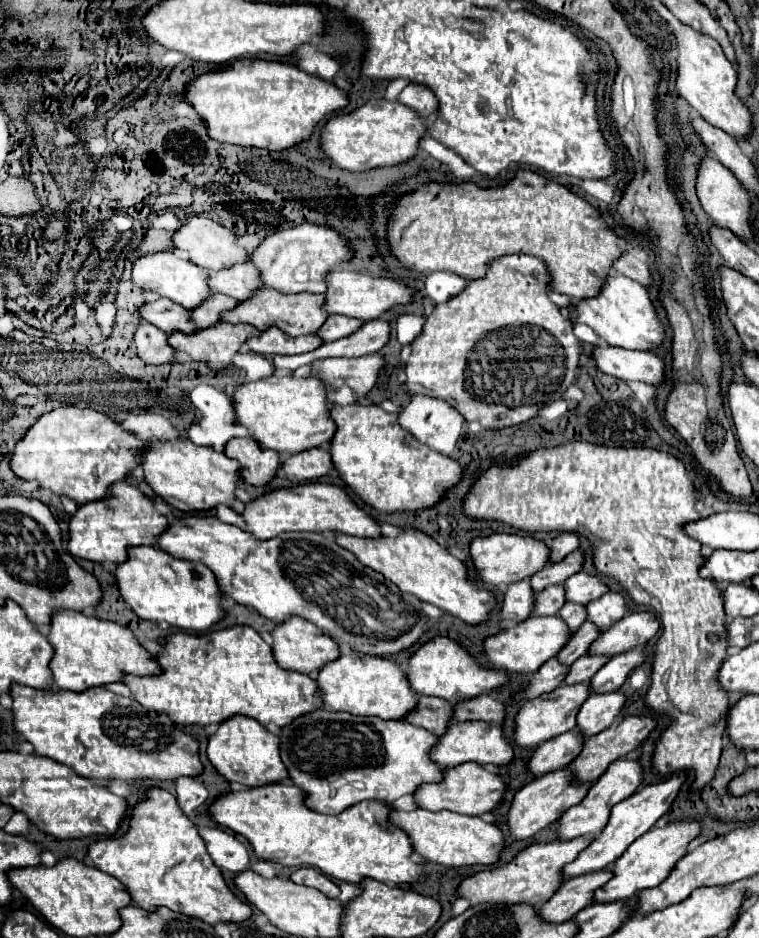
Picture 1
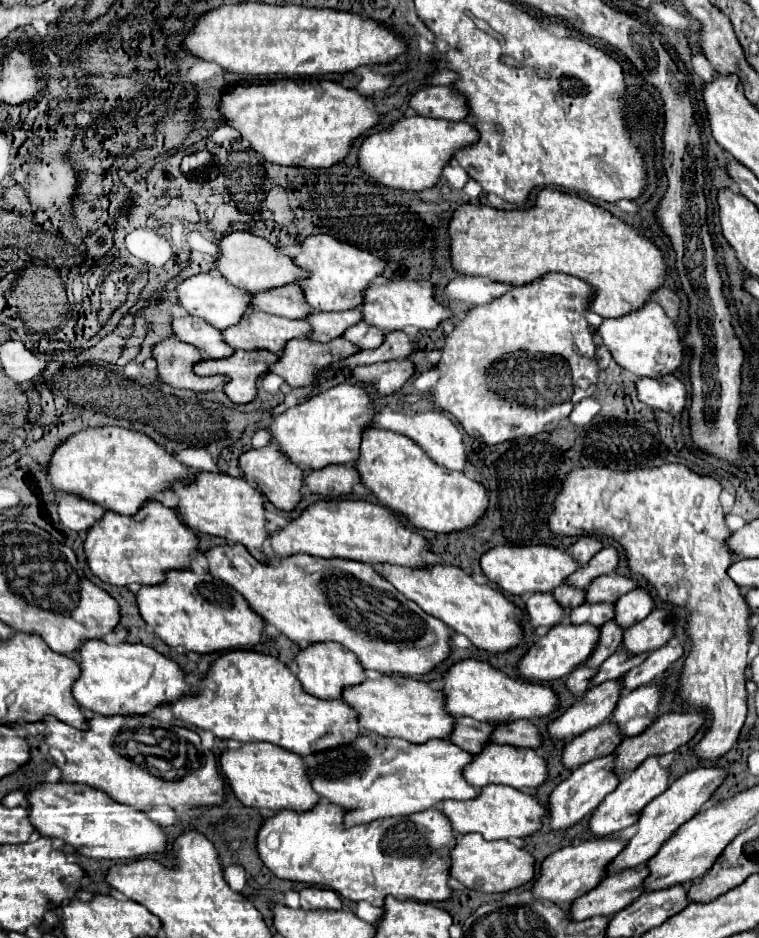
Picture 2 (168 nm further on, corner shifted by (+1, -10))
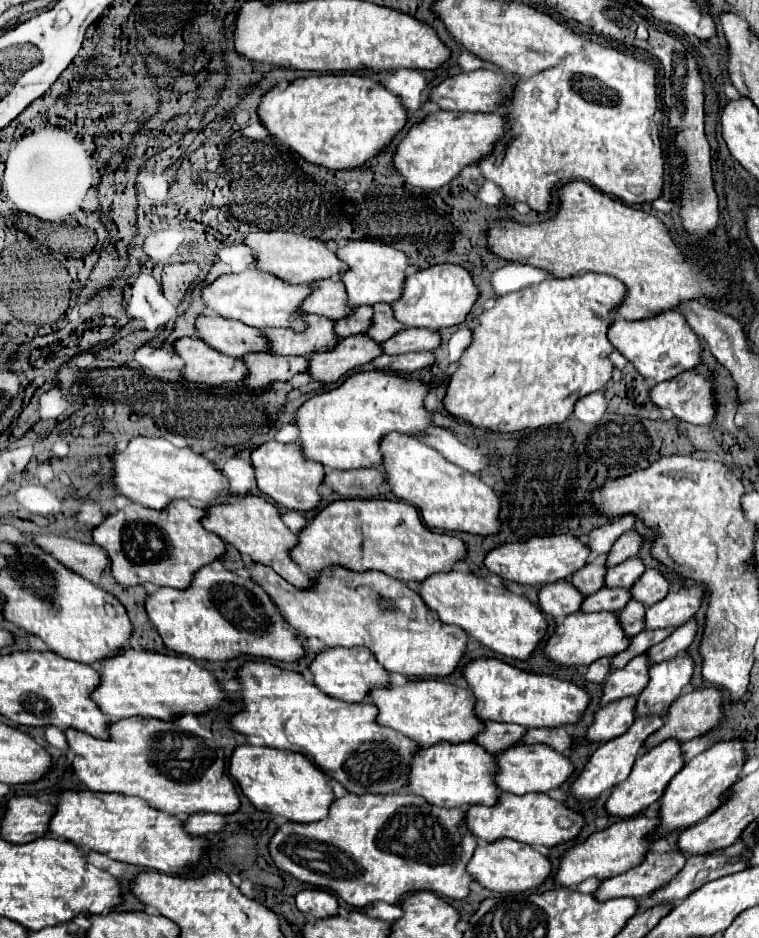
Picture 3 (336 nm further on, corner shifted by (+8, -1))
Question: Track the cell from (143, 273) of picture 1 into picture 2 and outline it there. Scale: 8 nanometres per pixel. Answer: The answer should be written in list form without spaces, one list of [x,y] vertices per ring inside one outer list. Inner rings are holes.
[[[208,272],[208,274],[192,276],[178,284],[178,304],[182,308],[186,308],[192,316],[200,316],[200,318],[212,322],[216,328],[226,330],[230,326],[240,324],[240,320],[252,312],[252,292],[232,286],[218,272]]]

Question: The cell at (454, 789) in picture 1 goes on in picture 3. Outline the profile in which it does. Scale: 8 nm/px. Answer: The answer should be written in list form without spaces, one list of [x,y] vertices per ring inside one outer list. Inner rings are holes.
[[[501,791],[493,807],[469,807],[465,813],[465,825],[477,839],[487,841],[487,843],[501,837],[509,837],[527,845],[553,847],[557,843],[577,837],[579,829],[583,827],[583,817],[567,809],[561,801],[555,801],[543,793],[513,795],[513,793]]]

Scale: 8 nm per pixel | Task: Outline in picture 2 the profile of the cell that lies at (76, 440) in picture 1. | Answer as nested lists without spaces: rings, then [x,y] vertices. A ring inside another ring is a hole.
[[[88,428],[58,446],[48,466],[48,478],[58,490],[74,492],[106,510],[134,516],[148,500],[154,500],[160,492],[168,492],[176,482],[190,484],[196,478],[196,472],[142,432]]]

